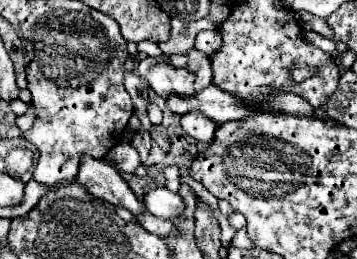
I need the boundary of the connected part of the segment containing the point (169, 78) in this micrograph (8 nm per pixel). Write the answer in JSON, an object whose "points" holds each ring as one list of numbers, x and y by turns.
{"points":[[167,54,155,58,147,56,139,60,137,70,161,98,167,98,171,90,183,96,189,96,189,92,193,90,193,72,189,72,187,68,175,68,169,62]]}

